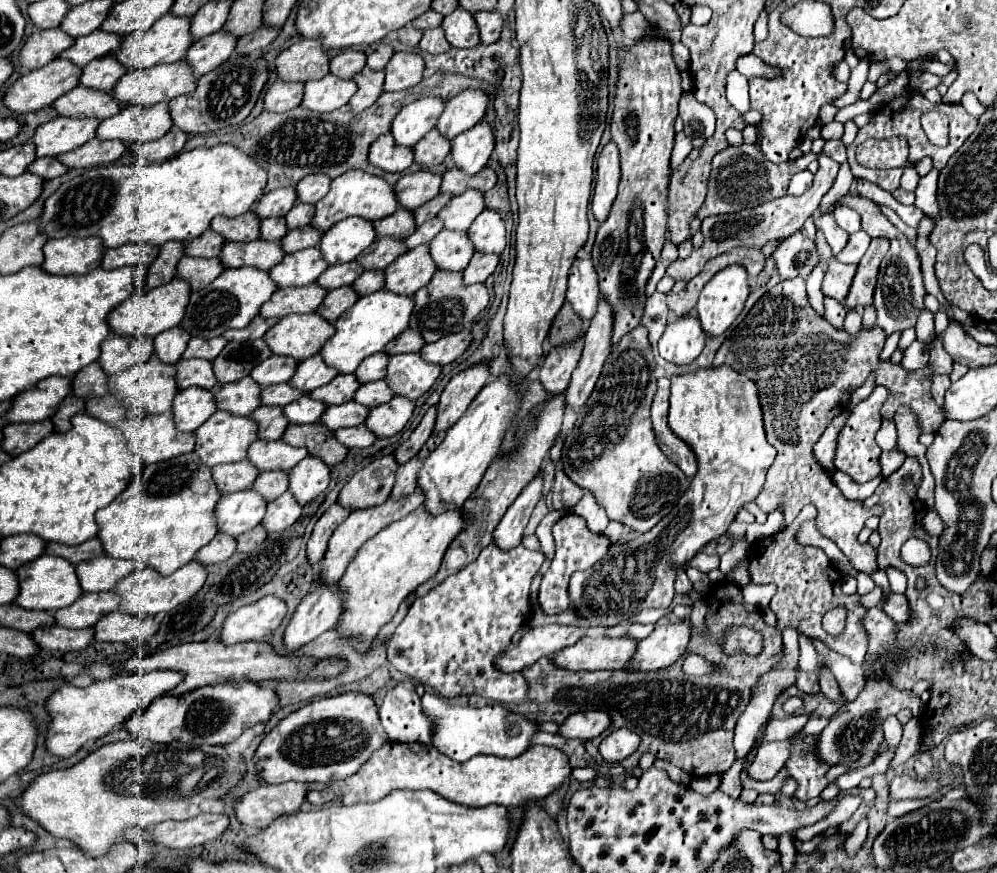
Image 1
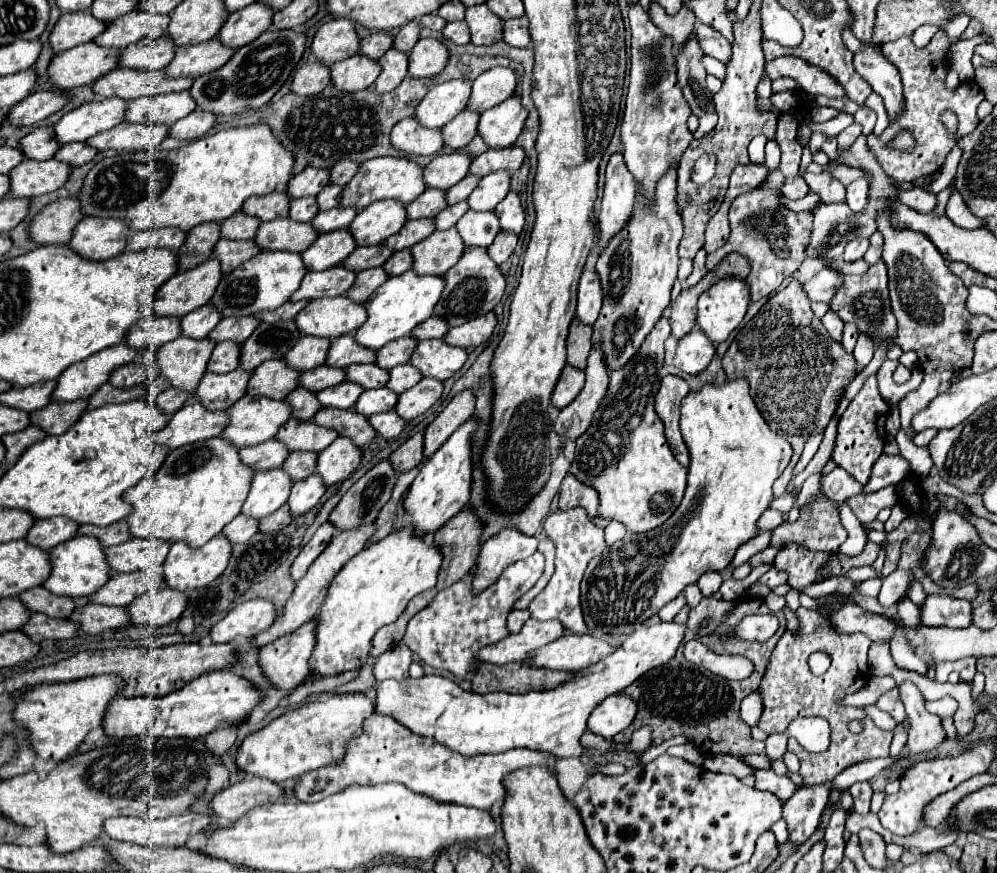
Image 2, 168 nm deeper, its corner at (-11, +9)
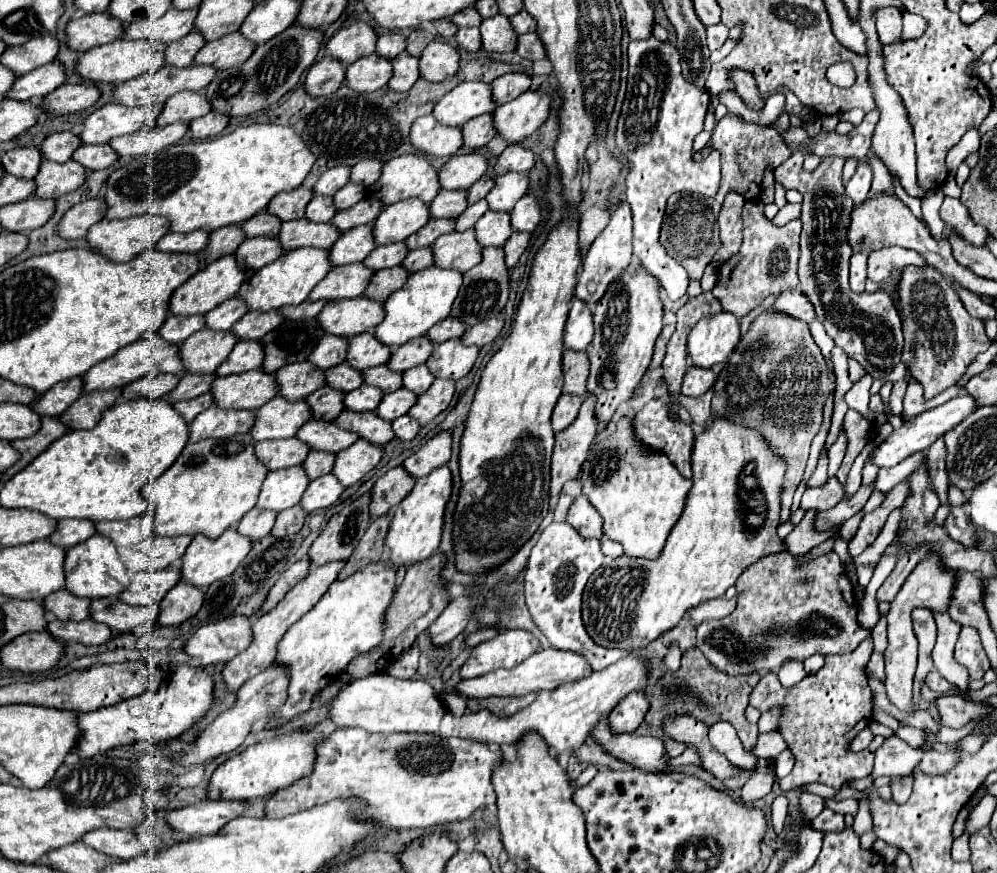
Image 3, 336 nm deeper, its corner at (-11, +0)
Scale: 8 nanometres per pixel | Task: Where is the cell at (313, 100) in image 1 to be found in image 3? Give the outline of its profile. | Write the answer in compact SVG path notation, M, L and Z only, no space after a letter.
M378 54L364 56L348 66L346 70L346 86L356 92L374 92L388 84L392 76L392 66L386 58Z

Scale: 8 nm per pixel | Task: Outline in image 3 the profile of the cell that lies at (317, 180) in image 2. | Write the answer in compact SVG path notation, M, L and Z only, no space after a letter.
M338 166L338 168L332 168L332 170L326 170L318 182L314 184L314 194L320 194L320 196L332 196L336 190L340 190L346 182L348 182L348 174L350 174L350 168L348 166Z

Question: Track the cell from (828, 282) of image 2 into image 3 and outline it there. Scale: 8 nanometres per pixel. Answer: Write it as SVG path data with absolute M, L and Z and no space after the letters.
M800 290L782 292L778 296L778 300L774 302L772 310L780 310L784 314L792 314L794 318L800 318L804 322L810 322L814 318L814 306L812 306L810 298Z

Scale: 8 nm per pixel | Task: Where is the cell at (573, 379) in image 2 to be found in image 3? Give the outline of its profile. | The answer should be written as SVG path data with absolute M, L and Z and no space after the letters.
M562 394L556 402L556 408L552 412L552 428L554 432L564 430L566 426L570 426L574 422L574 418L578 416L582 404L582 396L576 394Z

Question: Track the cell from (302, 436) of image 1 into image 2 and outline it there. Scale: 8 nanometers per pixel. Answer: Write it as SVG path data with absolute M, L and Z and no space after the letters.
M324 407L316 413L316 417L312 421L322 427L336 429L342 437L350 437L360 447L368 445L376 435L372 425L368 425L368 417L356 413L354 409L328 409L328 407Z

